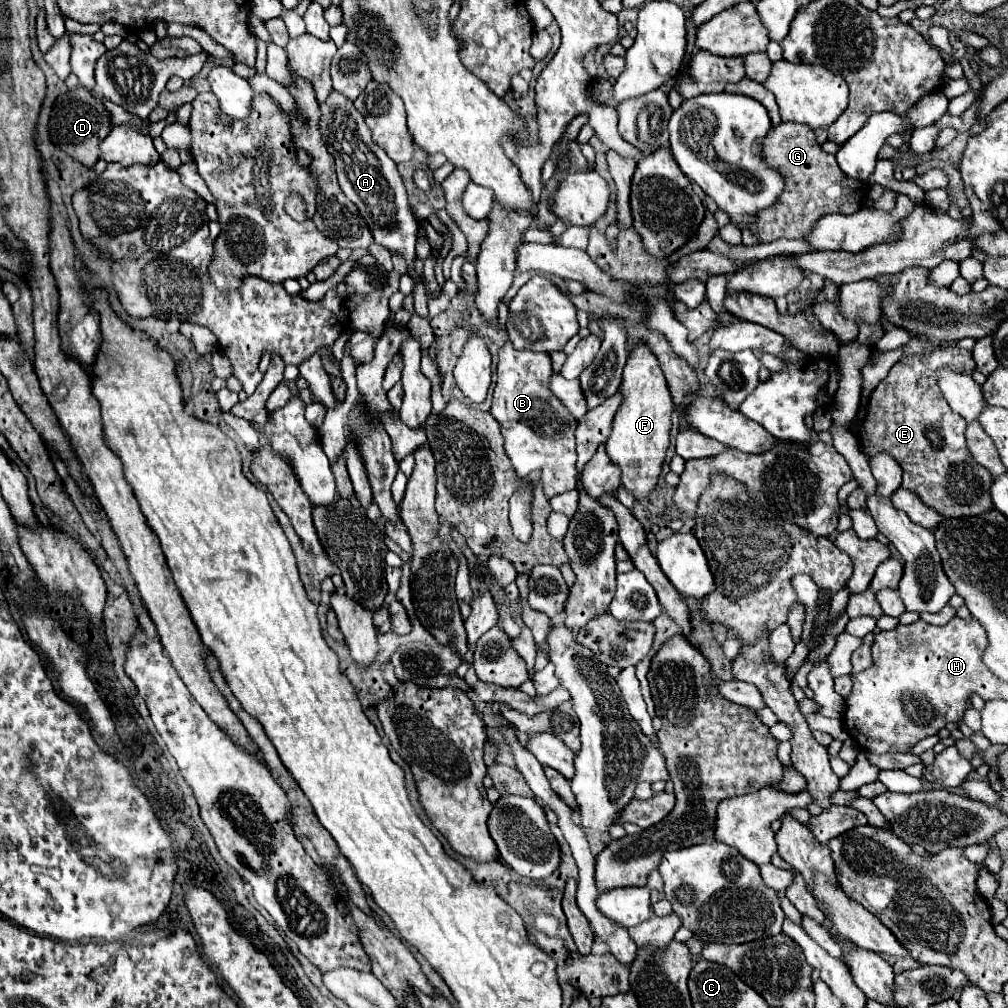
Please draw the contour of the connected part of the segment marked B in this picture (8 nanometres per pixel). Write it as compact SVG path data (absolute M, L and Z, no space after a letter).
M507 341L499 349L499 365L497 365L497 385L493 393L493 405L491 405L491 415L497 419L501 425L501 433L505 437L505 451L517 471L519 477L529 479L531 475L539 475L545 487L547 497L555 497L559 493L577 489L577 469L575 463L571 467L571 457L577 461L575 453L575 427L577 421L573 415L551 395L549 391L549 379L553 375L551 369L551 357L547 353L533 353L533 351L517 351L511 341Z

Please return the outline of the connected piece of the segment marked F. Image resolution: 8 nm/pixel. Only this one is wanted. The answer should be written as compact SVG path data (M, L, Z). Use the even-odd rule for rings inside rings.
M637 343L629 353L619 391L623 393L623 403L615 413L613 431L607 439L607 453L613 459L613 463L617 463L623 471L621 485L633 491L637 499L643 499L657 485L657 479L661 475L665 451L669 447L673 411L673 401L669 395L665 375L647 343Z

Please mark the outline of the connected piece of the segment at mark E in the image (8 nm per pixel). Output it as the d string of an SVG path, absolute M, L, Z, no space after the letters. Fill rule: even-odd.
M957 345L953 347L935 347L927 355L905 355L901 357L889 371L889 375L875 387L875 391L869 397L869 407L867 407L867 417L863 419L859 427L859 443L861 451L867 457L875 455L875 447L883 447L885 453L893 455L893 459L901 465L903 469L903 489L913 491L921 501L935 511L939 511L945 517L975 517L983 515L993 509L991 503L991 473L975 463L971 451L967 449L965 443L965 427L967 423L951 411L947 399L941 395L939 385L937 385L937 371L941 367L949 367L953 371L961 373L971 373L975 369L975 361L971 357L971 351L959 349Z

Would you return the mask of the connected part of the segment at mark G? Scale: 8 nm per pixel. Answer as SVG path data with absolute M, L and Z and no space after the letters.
M781 123L773 127L763 141L763 157L785 177L785 191L773 207L763 209L757 217L757 229L753 231L759 233L761 243L771 243L781 237L801 239L815 227L819 217L829 213L849 215L863 207L865 197L861 189L857 191L849 185L849 177L843 175L835 157L819 147L811 127L799 123Z

